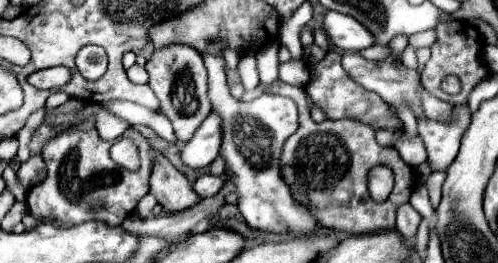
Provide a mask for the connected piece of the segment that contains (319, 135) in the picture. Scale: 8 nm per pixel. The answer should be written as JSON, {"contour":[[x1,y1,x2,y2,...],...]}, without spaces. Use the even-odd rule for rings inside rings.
{"contour":[[277,80,277,84,273,84,269,90,279,96,289,96,299,108,299,128,287,138,281,154,281,176,291,188,293,196,299,202,309,204,309,210,315,214,323,228,355,236,395,230,397,208,409,200,417,184,415,168,405,164,397,150,379,146,375,142,375,130,369,126,357,124,355,120,315,124,309,116,311,102,303,88],[377,164,387,164,395,172,395,188,385,202,375,202,367,190,367,174]]}

